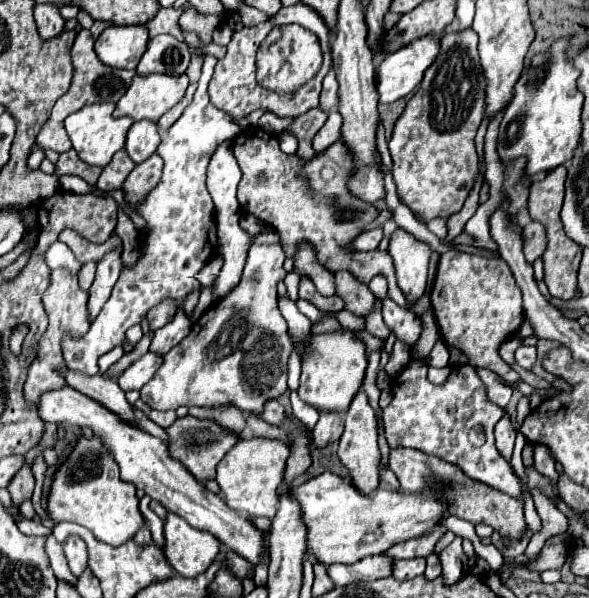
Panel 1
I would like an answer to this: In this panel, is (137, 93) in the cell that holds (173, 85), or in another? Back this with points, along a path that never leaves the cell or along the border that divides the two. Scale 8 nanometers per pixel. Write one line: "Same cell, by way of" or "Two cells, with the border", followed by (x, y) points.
Same cell, by way of (146, 97)

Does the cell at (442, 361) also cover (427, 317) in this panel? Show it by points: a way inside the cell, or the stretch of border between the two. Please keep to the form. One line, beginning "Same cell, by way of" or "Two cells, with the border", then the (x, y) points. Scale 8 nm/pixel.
Two cells, with the border (427, 361), (429, 360), (429, 355), (434, 345), (441, 338)

